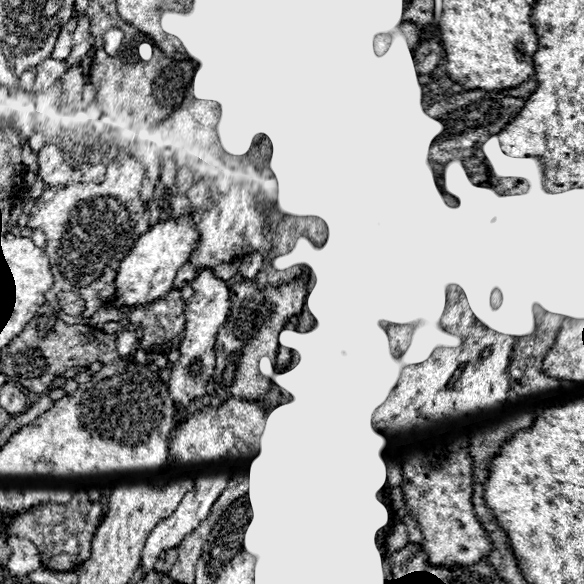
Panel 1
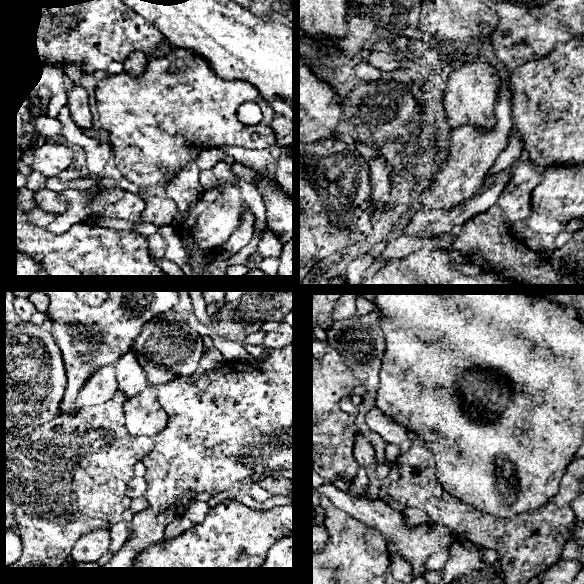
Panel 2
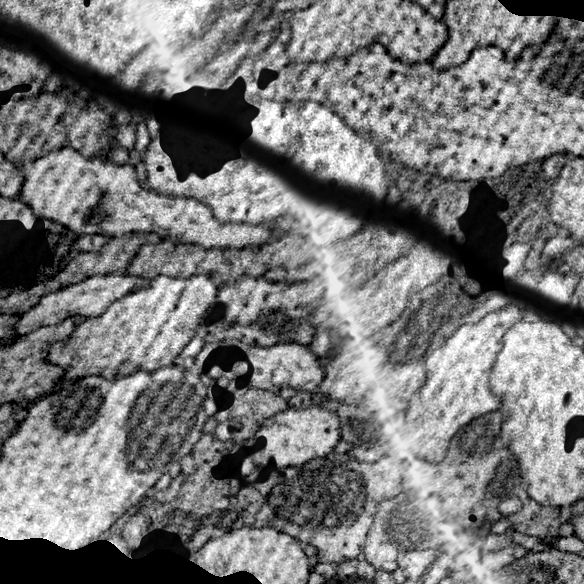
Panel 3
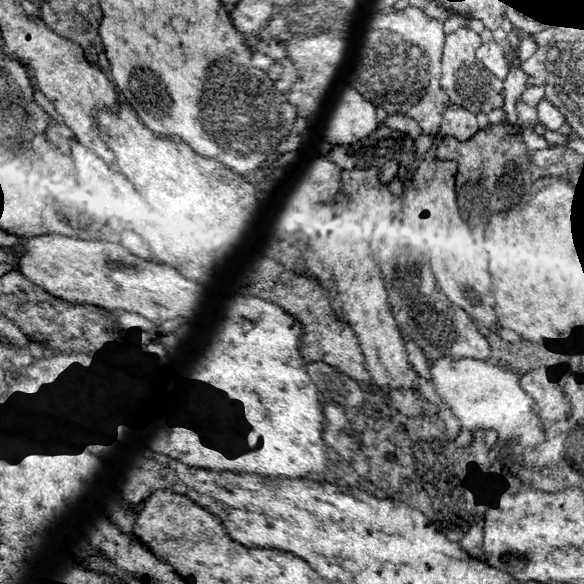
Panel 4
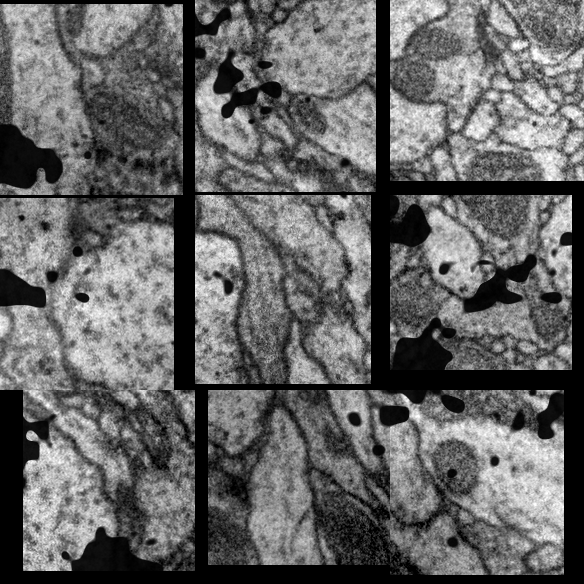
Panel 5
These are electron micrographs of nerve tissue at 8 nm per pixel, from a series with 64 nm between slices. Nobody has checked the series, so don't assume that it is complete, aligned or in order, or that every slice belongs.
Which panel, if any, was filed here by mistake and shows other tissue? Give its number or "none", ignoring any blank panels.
2

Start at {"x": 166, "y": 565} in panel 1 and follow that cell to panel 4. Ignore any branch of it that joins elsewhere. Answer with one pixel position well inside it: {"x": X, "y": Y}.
{"x": 59, "y": 135}

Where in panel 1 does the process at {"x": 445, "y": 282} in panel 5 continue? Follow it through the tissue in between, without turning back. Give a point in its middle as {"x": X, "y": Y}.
{"x": 146, "y": 274}

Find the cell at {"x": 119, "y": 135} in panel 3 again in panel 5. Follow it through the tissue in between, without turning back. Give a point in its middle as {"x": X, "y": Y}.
{"x": 151, "y": 316}

